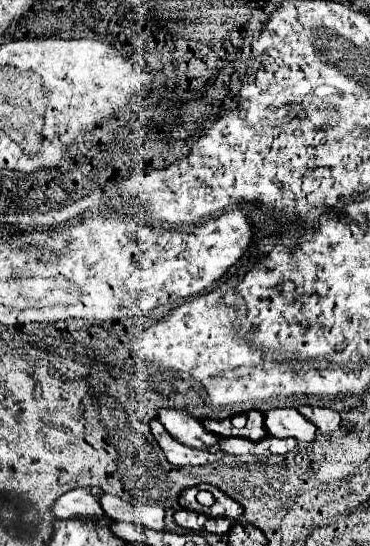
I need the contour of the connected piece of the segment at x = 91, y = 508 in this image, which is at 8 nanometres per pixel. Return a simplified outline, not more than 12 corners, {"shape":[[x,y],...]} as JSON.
{"shape":[[101,488],[69,490],[57,498],[55,518],[99,518]]}

